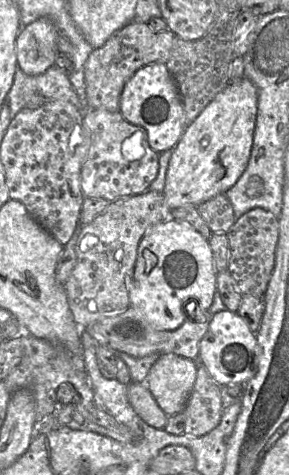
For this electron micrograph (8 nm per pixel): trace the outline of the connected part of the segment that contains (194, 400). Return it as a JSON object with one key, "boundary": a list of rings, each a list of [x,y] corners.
{"boundary":[[[205,365],[198,366],[193,390],[182,411],[185,434],[200,437],[219,425],[224,409],[221,387],[212,379]]]}

